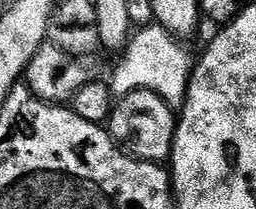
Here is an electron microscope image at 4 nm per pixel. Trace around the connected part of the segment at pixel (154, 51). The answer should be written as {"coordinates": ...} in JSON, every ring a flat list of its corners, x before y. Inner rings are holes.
{"coordinates":[[152,23,145,29,140,29,127,43,123,62,115,69,115,74,109,77,111,92,116,98,129,95,133,91,153,91,169,103,173,110,180,110,187,98,187,88,193,68,193,56,186,49,180,38,174,37,157,23]]}

